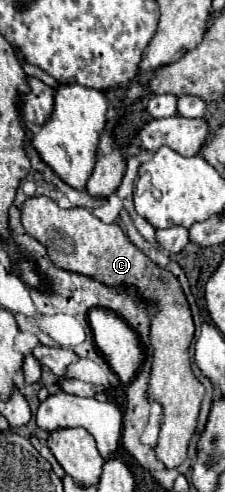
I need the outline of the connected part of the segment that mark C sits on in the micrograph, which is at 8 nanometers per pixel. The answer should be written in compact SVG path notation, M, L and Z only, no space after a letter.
M29 197L21 207L21 219L25 231L47 249L49 259L59 269L91 275L91 279L99 279L99 283L107 283L107 287L131 287L141 301L157 305L157 315L149 325L153 361L147 387L147 395L163 407L163 423L159 427L155 455L167 469L179 467L187 459L187 447L197 429L199 407L205 395L205 387L191 371L189 345L195 325L179 281L173 273L163 271L143 255L117 223L103 223L87 209L61 209L49 197Z

